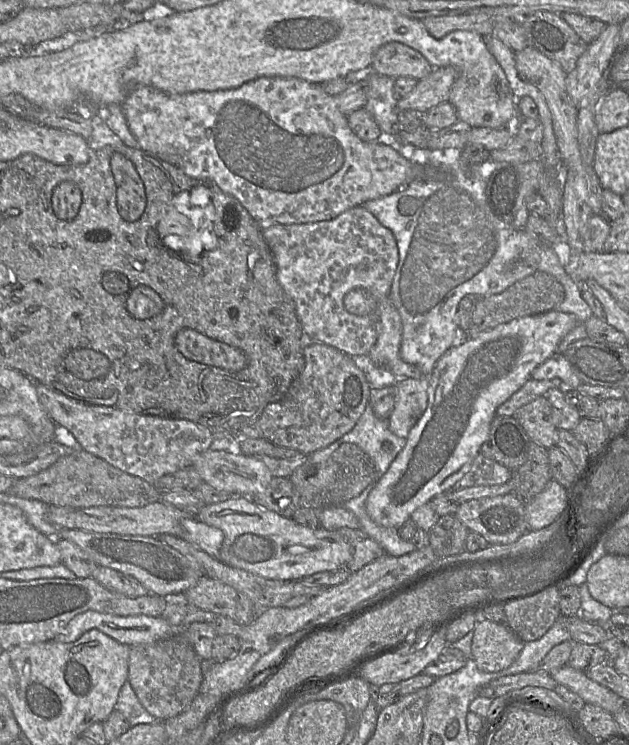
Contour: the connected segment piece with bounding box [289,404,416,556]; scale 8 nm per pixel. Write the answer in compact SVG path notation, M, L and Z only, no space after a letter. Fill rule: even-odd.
M368 404L355 427L328 447L306 455L306 461L289 477L300 497L301 506L321 510L342 506L355 514L360 529L376 540L389 556L402 556L416 547L403 540L397 528L376 524L366 512L366 500L370 491L387 472L396 456L406 445L406 438L395 435L389 429L388 419L379 419Z

